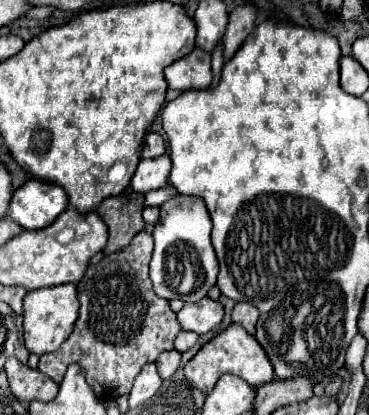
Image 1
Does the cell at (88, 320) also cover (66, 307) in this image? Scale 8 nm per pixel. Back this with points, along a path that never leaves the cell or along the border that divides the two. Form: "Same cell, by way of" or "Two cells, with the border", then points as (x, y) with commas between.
Two cells, with the border (40, 356), (55, 352), (74, 331), (74, 324), (79, 316), (77, 285)

